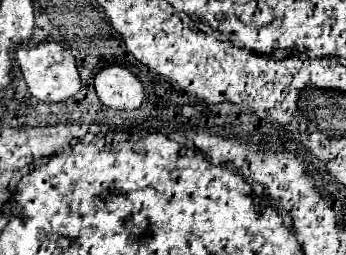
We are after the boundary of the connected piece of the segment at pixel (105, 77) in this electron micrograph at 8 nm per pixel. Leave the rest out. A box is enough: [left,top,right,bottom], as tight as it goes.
[94,64,144,110]

